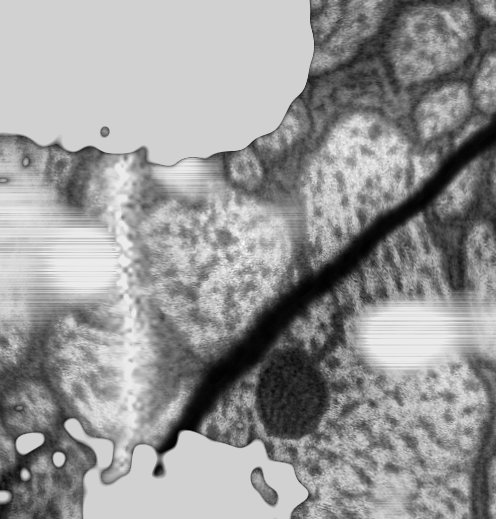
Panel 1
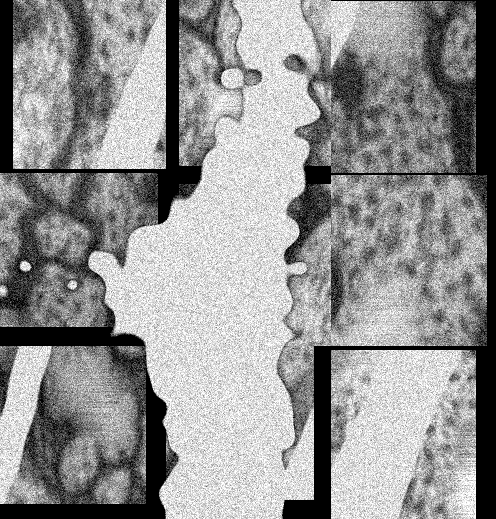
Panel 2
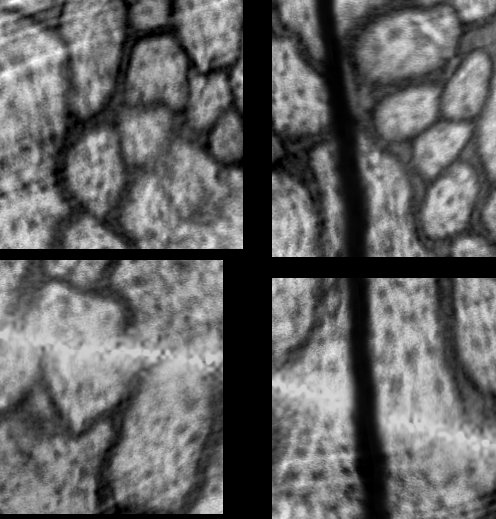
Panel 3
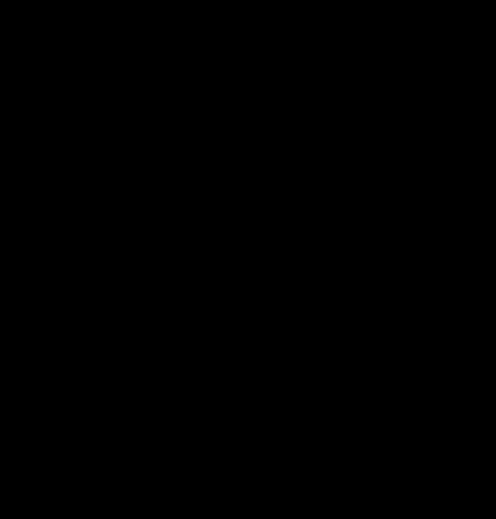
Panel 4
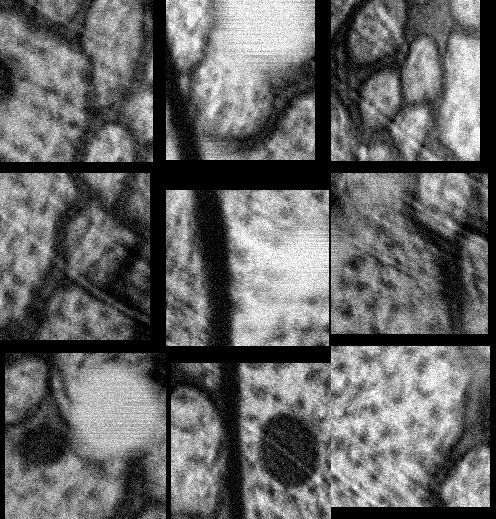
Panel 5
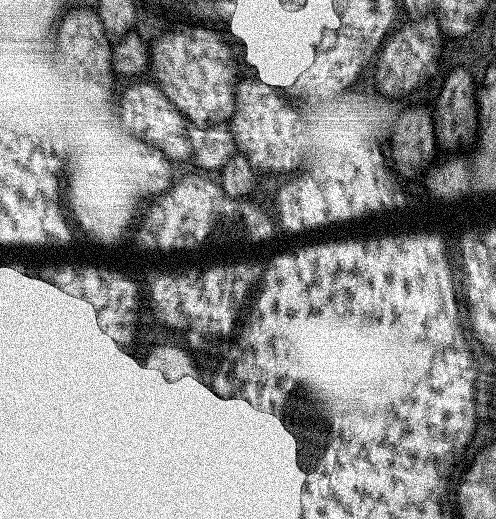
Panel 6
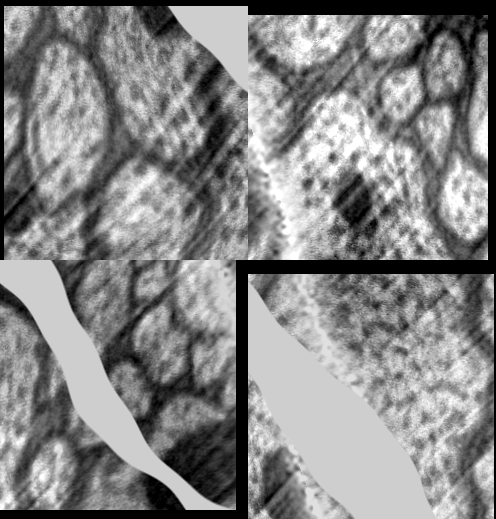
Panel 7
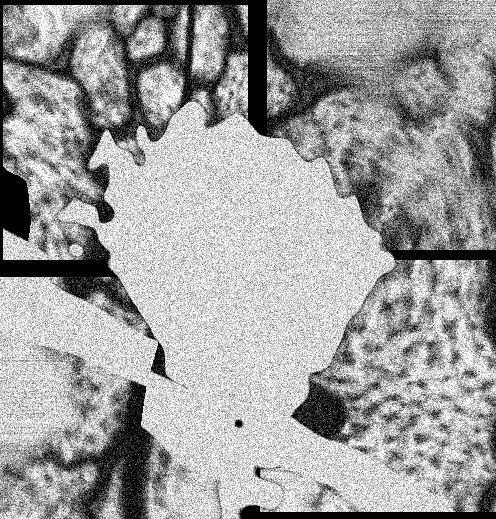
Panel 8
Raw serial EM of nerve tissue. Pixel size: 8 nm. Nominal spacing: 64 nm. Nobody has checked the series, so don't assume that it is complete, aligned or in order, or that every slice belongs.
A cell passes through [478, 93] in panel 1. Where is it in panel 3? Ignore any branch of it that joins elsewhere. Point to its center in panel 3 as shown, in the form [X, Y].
[467, 89]

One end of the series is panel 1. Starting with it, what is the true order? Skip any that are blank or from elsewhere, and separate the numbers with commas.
1, 8, 3, 2, 6, 5, 7

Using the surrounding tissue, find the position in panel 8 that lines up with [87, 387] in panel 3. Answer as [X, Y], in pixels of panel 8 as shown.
[75, 430]

